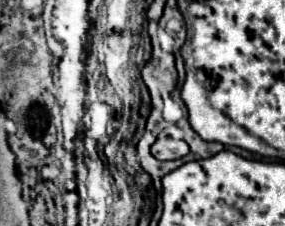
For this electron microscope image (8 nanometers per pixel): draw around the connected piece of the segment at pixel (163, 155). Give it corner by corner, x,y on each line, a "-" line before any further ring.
165,131
159,133
157,141
151,147
151,153
159,161
169,161
169,159
181,159
183,155
189,153
189,147
185,141
177,141
173,137
166,135

